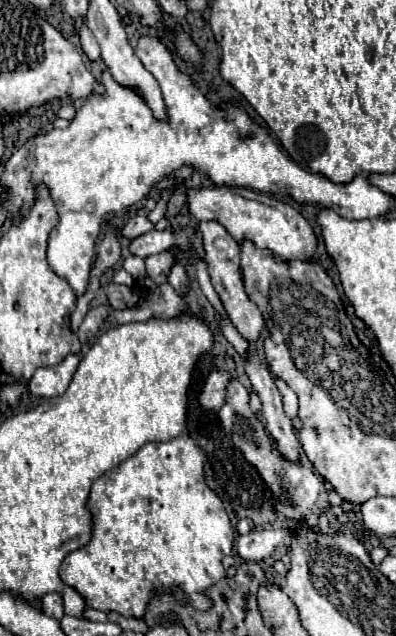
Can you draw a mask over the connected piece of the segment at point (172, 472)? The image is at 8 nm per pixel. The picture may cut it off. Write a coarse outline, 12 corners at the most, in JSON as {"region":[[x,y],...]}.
{"region":[[188,435],[146,443],[86,507],[60,577],[142,619],[198,611],[234,529]]}

